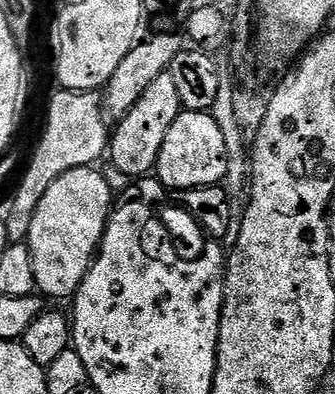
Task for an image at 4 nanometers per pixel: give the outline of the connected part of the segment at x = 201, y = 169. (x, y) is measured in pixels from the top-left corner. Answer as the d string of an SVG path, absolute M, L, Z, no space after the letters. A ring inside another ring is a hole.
M182 109L175 124L167 128L163 148L159 148L155 178L158 178L170 192L194 190L204 186L222 185L227 176L228 167L227 140L223 136L223 128L215 124L212 113L204 110Z

